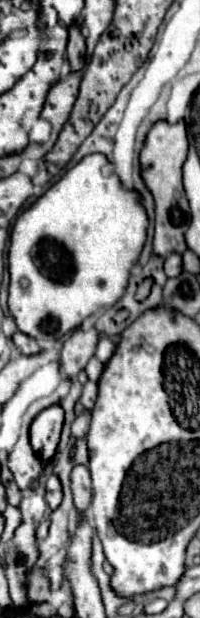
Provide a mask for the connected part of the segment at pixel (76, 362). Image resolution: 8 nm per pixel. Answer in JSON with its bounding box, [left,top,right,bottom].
[59,329,99,379]

